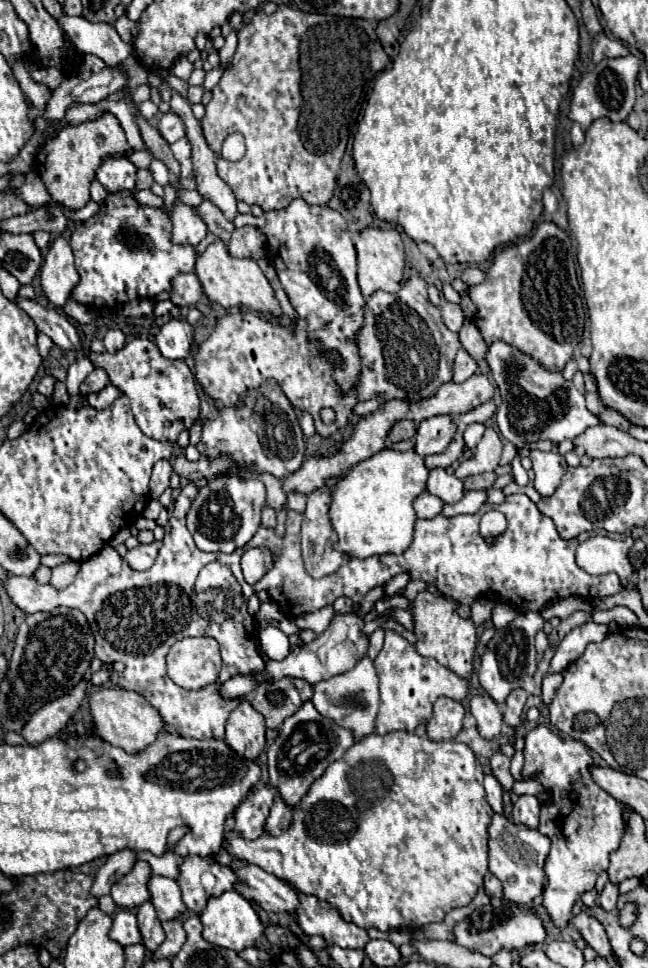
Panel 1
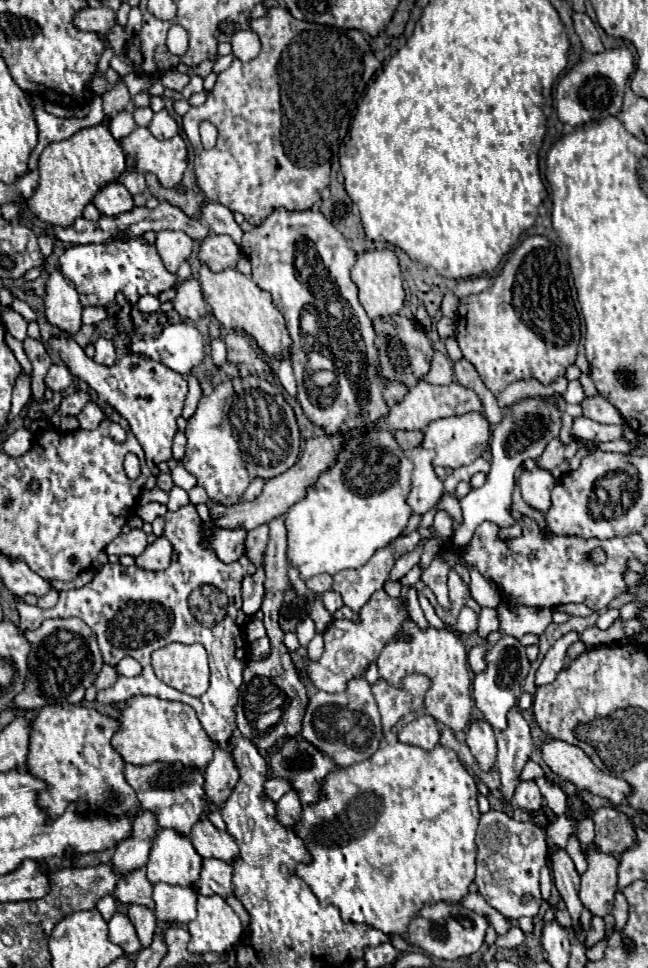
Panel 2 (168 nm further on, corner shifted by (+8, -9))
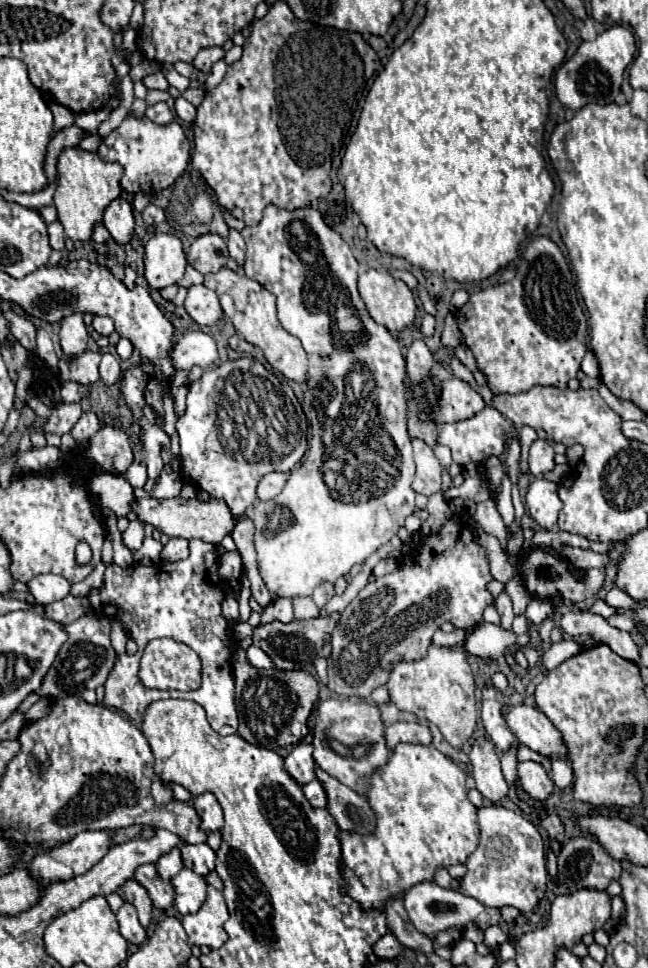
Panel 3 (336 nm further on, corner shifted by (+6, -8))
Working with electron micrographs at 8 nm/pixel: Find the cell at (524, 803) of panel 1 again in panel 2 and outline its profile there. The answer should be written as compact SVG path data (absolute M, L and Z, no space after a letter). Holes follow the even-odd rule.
M524 780L520 782L520 788L516 788L516 800L512 800L514 806L514 818L518 820L528 820L528 816L524 816L524 808L542 808L542 794L536 786L534 780Z

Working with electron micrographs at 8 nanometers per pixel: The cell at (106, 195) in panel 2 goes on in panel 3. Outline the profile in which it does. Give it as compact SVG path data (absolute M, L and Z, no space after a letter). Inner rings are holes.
M124 197L114 199L114 203L110 203L110 207L106 207L106 211L104 211L104 225L116 243L120 243L120 245L128 243L132 239L132 231L134 231L132 205Z

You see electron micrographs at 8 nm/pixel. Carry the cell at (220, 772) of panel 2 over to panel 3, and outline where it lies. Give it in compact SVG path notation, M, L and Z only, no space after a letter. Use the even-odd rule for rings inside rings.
M206 791L206 793L198 795L194 799L194 807L202 819L202 829L206 829L206 831L220 831L222 829L224 815L222 815L222 807L220 807L214 793Z

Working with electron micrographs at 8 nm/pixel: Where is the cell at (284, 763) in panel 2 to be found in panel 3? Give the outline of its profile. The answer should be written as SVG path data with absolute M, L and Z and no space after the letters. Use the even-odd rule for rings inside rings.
M318 767L316 779L322 783L326 791L328 797L326 809L330 811L340 829L354 829L360 833L370 833L374 829L374 817L364 797L360 797L356 791L342 785L338 779L334 779L332 775L324 773Z

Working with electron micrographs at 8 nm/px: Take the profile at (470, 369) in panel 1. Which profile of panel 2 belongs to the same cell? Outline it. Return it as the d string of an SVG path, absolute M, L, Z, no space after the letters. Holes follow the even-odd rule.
M434 352L434 358L430 362L430 372L422 376L428 384L452 384L454 382L454 370L452 360L440 352Z

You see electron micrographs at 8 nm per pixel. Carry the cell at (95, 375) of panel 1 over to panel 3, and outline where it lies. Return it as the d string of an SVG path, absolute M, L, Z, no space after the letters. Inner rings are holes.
M58 403L54 409L52 409L52 415L48 417L48 423L46 427L42 427L42 431L54 431L58 435L64 435L64 433L70 433L74 423L80 419L82 415L82 407L80 403Z

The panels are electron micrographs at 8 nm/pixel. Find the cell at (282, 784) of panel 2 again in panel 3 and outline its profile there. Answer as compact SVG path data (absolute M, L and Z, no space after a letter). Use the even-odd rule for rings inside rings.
M300 743L296 749L284 759L284 767L290 773L290 777L304 785L314 779L314 759L312 759L312 745Z

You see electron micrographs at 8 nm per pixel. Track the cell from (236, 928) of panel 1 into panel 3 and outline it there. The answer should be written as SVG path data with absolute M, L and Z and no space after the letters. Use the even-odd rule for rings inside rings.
M210 885L208 897L202 903L200 911L196 915L182 917L182 925L188 933L188 943L208 949L220 949L228 939L228 933L222 927L226 919L228 919L228 909L224 897L220 891L216 891Z

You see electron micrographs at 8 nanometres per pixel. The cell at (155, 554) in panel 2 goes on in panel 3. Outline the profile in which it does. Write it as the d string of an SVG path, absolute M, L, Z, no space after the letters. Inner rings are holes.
M172 537L164 547L162 547L162 561L180 561L188 555L188 541Z

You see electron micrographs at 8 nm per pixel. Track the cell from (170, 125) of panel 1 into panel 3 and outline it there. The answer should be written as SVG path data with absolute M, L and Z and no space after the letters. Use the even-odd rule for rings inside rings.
M156 103L152 107L146 109L146 117L158 125L166 125L166 123L174 123L174 115L168 109L166 103Z

